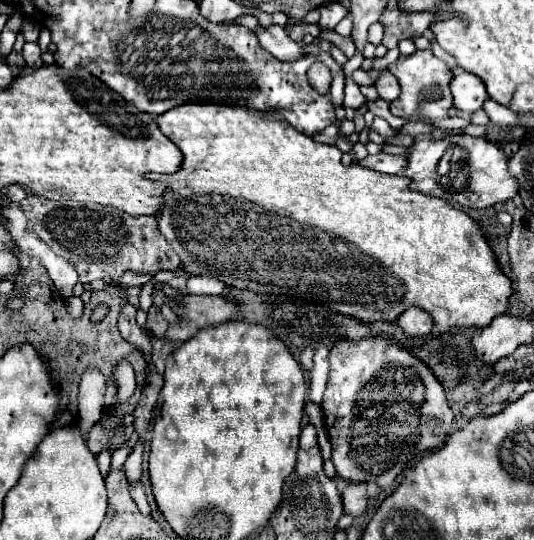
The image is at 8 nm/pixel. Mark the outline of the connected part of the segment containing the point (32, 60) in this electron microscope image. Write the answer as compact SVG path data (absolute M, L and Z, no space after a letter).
M26 43L22 55L24 55L26 65L28 65L30 71L34 71L36 67L42 67L44 65L42 59L40 59L40 47L38 47L38 43Z

